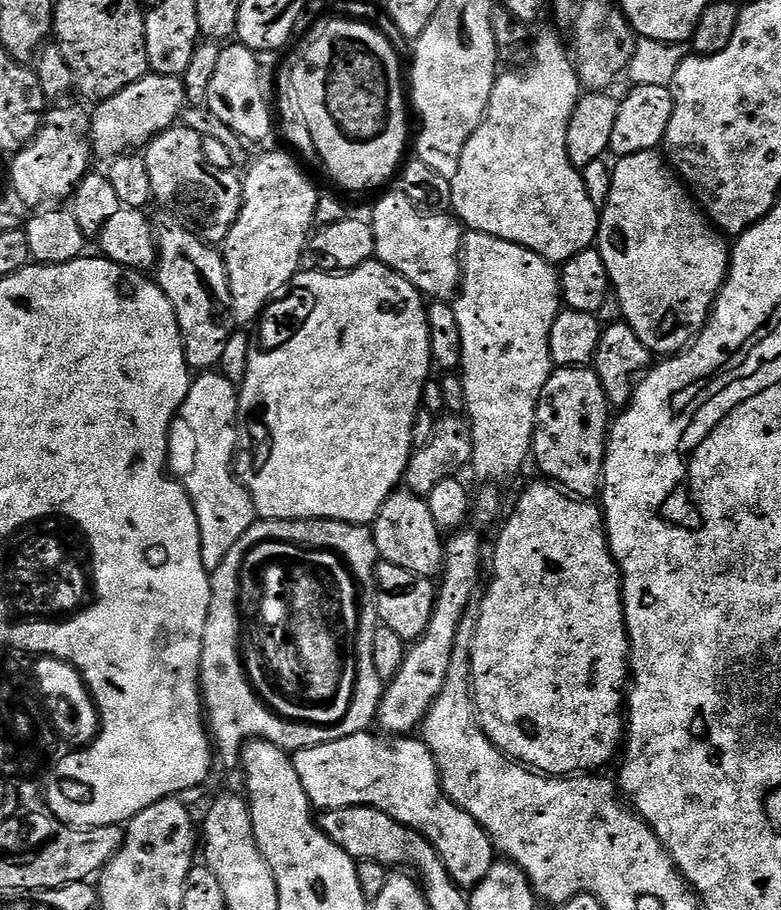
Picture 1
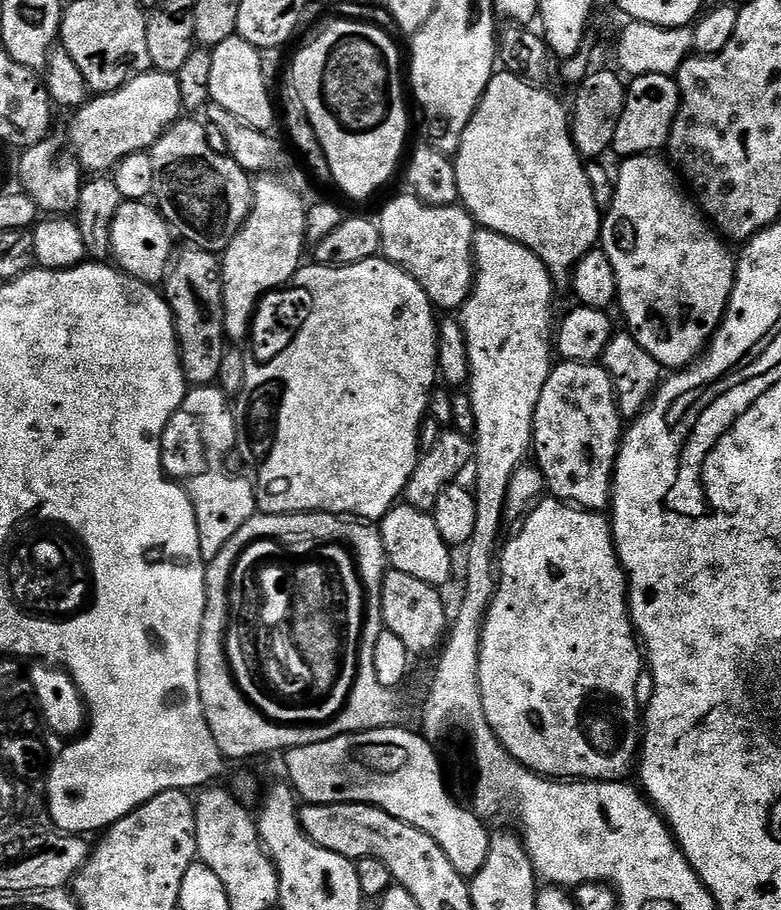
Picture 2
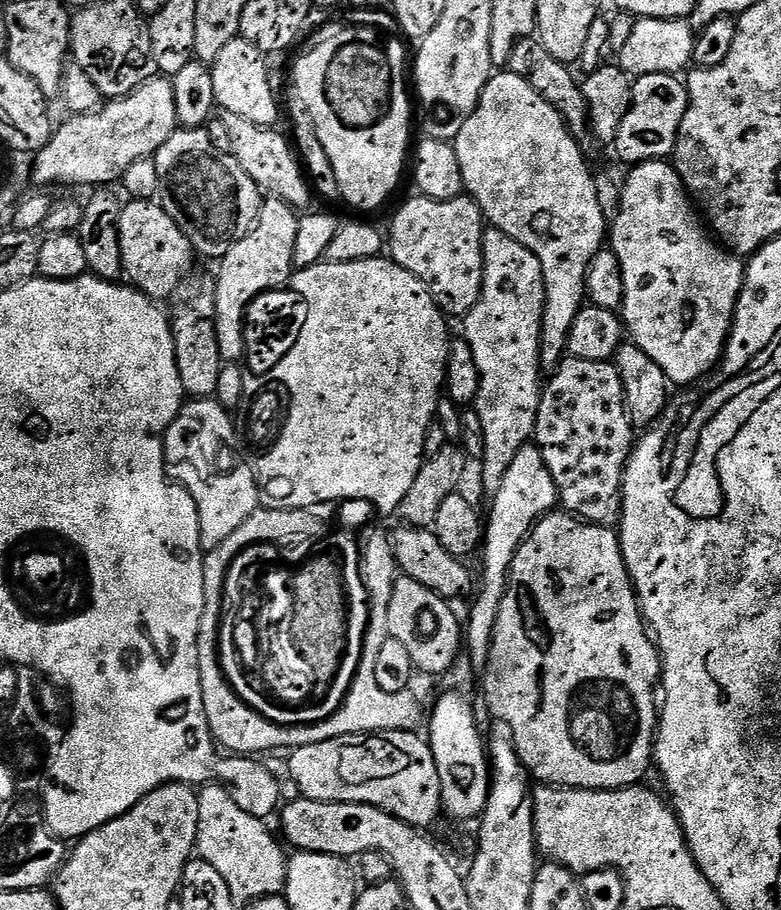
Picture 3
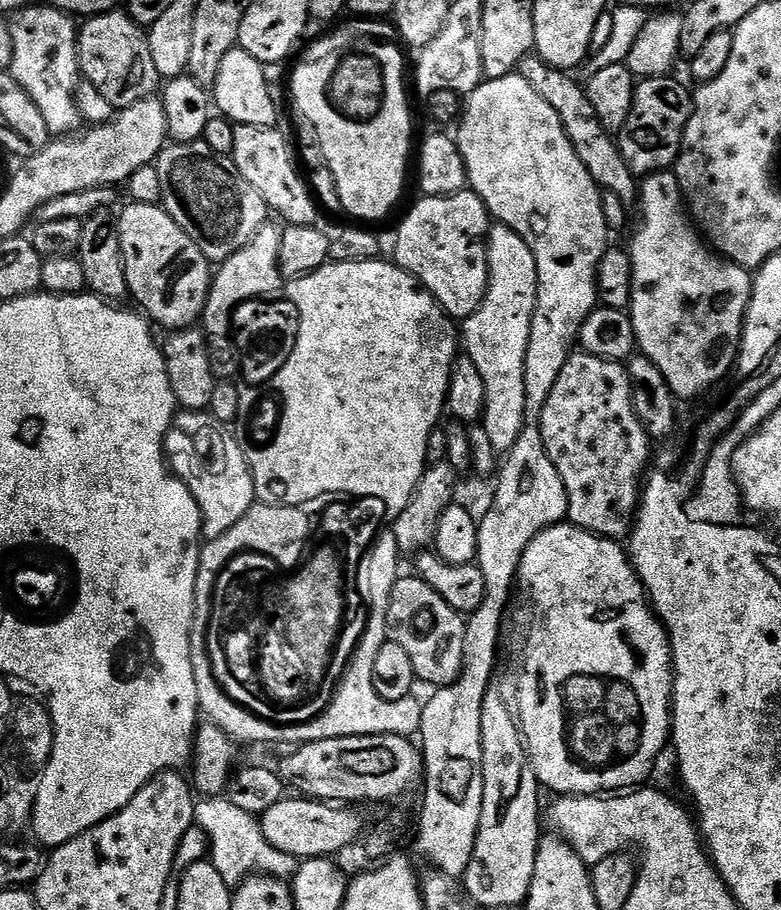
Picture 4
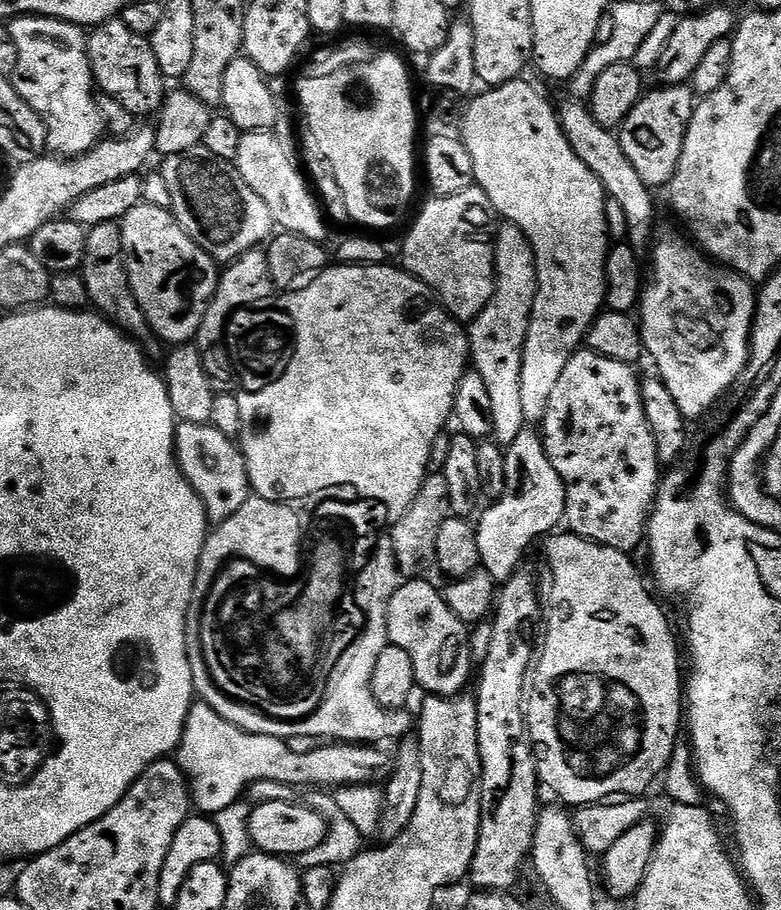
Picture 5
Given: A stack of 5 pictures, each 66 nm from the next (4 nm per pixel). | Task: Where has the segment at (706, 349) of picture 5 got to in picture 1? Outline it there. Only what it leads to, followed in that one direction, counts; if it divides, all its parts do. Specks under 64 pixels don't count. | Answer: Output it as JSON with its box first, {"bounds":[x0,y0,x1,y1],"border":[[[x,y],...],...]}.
{"bounds":[596,151,730,358],"border":[[[659,151],[639,152],[629,156],[621,156],[615,161],[612,168],[612,185],[610,186],[610,198],[602,206],[600,212],[600,229],[596,231],[596,244],[602,254],[602,262],[606,262],[608,277],[612,280],[612,292],[614,300],[620,303],[620,312],[623,323],[629,324],[638,334],[642,346],[646,346],[653,357],[671,358],[687,349],[692,341],[699,336],[700,332],[708,325],[708,318],[716,307],[716,299],[722,290],[724,280],[728,276],[728,265],[730,263],[730,244],[727,239],[714,227],[711,220],[704,215],[699,204],[690,195],[689,189],[685,187],[679,176],[666,163],[665,157]]]}

